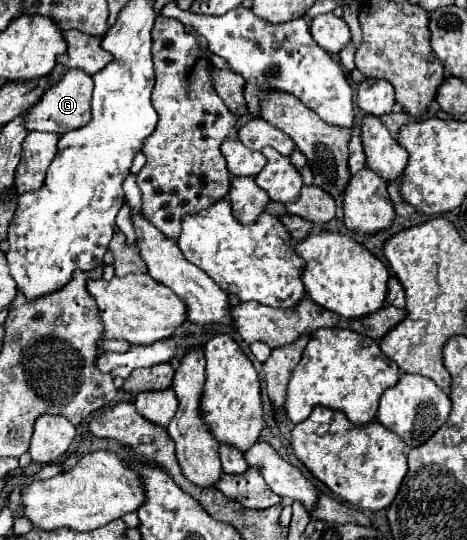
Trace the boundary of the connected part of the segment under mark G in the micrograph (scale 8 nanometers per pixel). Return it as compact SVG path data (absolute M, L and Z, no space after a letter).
M68 70L64 78L48 88L40 98L38 106L32 106L26 114L26 128L40 132L56 132L66 134L70 130L82 128L90 122L90 98L92 98L92 76L84 70Z

